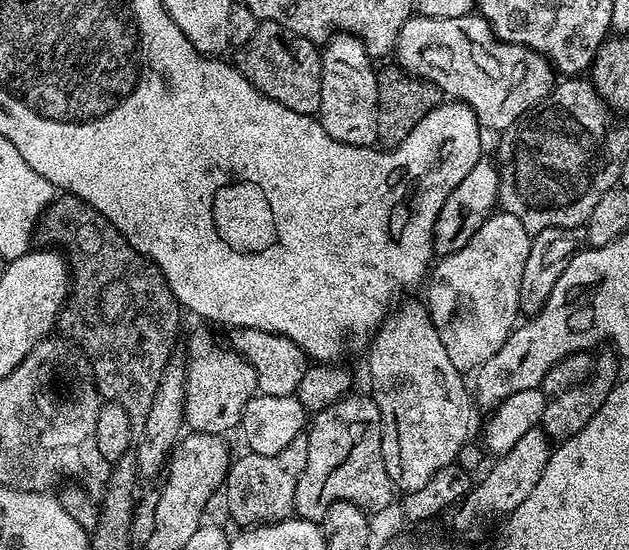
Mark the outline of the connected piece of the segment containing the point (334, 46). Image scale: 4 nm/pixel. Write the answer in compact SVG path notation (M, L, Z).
M332 35L325 47L321 52L321 106L317 119L335 141L355 147L372 147L379 137L379 83L376 69L371 69L372 61L356 36Z

